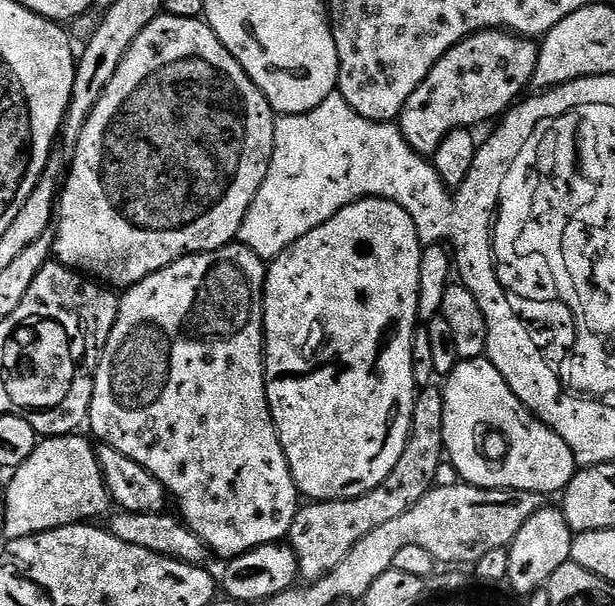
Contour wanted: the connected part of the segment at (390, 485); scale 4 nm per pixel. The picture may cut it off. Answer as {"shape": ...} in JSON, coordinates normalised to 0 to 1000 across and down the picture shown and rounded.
{"shape":[[[711,634],[688,637],[678,645],[670,680],[667,718],[657,739],[657,752],[644,764],[644,772],[605,812],[584,822],[554,822],[538,828],[499,827],[475,858],[468,883],[468,899],[485,921],[486,949],[499,962],[525,954],[605,871],[644,858],[655,845],[663,845],[676,825],[704,809],[714,794],[712,774],[722,769],[722,653],[720,639]]]}

